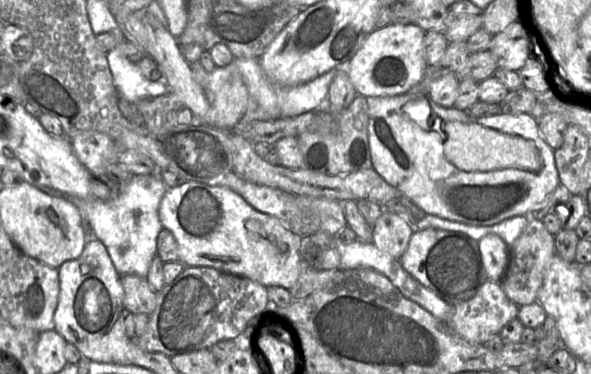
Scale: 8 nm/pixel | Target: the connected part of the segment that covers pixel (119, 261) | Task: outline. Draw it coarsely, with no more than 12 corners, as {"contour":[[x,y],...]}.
{"contour":[[133,176],[111,200],[66,197],[121,276],[146,278],[168,188]]}

